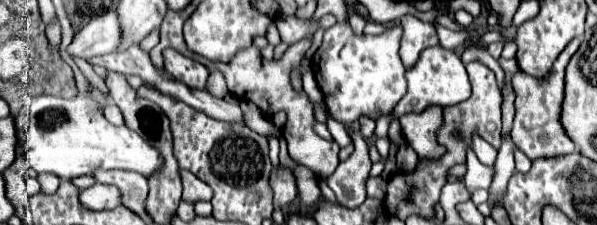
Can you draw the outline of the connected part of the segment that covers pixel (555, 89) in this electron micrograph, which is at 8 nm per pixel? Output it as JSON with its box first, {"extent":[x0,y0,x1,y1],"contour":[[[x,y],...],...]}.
{"extent":[511,39,581,159],"contour":[[[573,39],[565,51],[557,57],[557,61],[553,63],[551,71],[543,77],[531,77],[523,71],[513,75],[513,89],[515,89],[515,121],[513,121],[513,129],[511,129],[511,137],[515,141],[515,145],[531,159],[549,159],[549,157],[559,157],[559,155],[571,155],[575,153],[575,145],[571,143],[571,139],[567,139],[567,135],[563,135],[563,127],[559,127],[559,103],[563,101],[563,75],[565,75],[565,67],[571,59],[571,55],[579,49],[581,39]]]}

